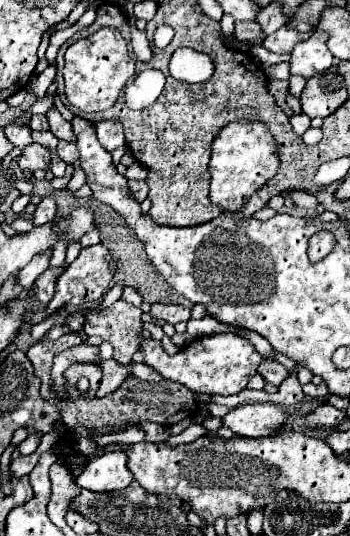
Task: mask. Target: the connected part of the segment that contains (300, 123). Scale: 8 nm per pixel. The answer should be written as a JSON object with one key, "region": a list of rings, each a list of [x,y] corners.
{"region":[[[304,113],[292,115],[292,117],[290,117],[290,125],[292,125],[292,129],[294,129],[296,135],[302,135],[302,133],[310,127],[310,119],[304,117]]]}

